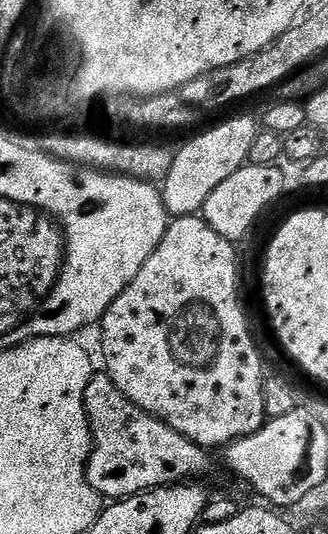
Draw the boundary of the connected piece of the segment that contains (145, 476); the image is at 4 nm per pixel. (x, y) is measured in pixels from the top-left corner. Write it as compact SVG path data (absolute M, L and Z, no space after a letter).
M93 375L84 391L84 405L92 431L88 481L105 501L125 500L152 488L165 488L167 484L192 482L207 470L209 453L205 449L134 406L108 375Z

